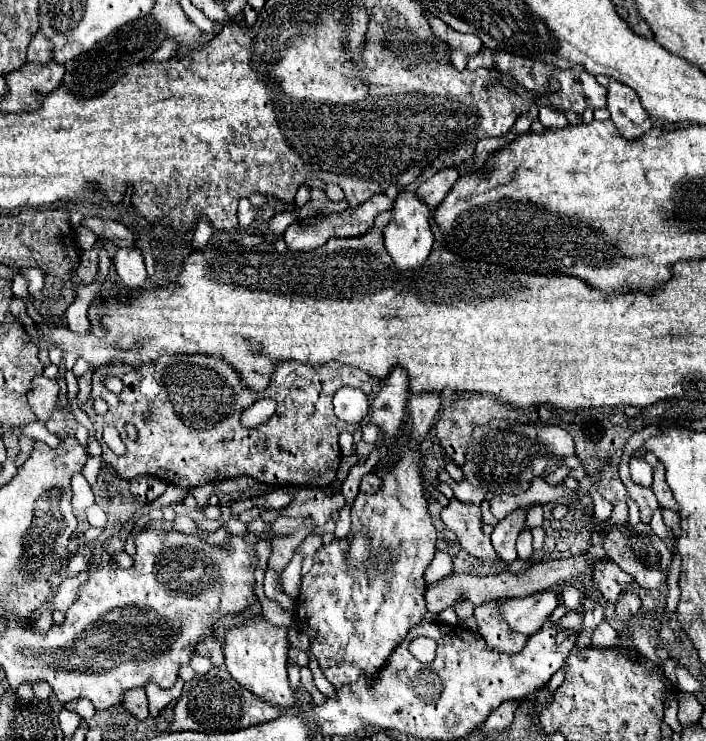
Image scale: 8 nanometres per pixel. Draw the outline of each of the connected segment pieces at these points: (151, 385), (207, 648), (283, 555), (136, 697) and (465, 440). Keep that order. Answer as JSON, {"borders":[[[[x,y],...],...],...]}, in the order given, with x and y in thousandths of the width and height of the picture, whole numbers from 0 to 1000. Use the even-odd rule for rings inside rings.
{"borders":[[[[231,479],[220,487],[203,490],[200,495],[188,493],[154,493],[140,495],[132,501],[132,525],[129,525],[129,541],[137,536],[149,538],[154,547],[154,555],[149,560],[137,560],[132,549],[118,547],[118,555],[126,560],[135,576],[135,590],[146,603],[146,619],[152,628],[157,628],[177,649],[186,649],[197,641],[220,641],[225,646],[234,646],[245,655],[259,657],[285,657],[290,652],[313,652],[327,644],[353,641],[370,652],[381,652],[384,657],[401,657],[418,652],[418,657],[466,657],[477,646],[477,630],[483,622],[483,606],[480,606],[480,587],[492,579],[494,584],[506,582],[508,571],[489,571],[475,563],[472,557],[472,533],[480,522],[506,522],[514,530],[525,530],[525,509],[506,498],[486,493],[480,487],[466,487],[458,493],[432,493],[421,487],[398,487],[390,493],[390,501],[384,506],[384,517],[375,528],[356,528],[350,520],[341,517],[341,506],[313,482],[305,479]],[[163,506],[174,514],[174,528],[169,533],[152,528],[146,522],[146,509]],[[387,536],[392,541],[390,560],[364,574],[364,576],[344,576],[341,574],[341,557],[358,547],[364,538]],[[157,571],[169,579],[171,592],[180,603],[177,614],[163,614],[152,606],[152,601],[143,592],[146,574]],[[177,574],[191,574],[194,590],[186,592],[180,587]]],[[[290,857],[290,862],[276,873],[279,881],[285,884],[296,884],[302,889],[305,897],[316,897],[316,879],[313,879],[313,862],[307,862],[307,857]]],[[[426,711],[421,719],[415,722],[407,722],[407,725],[398,725],[398,722],[387,722],[384,725],[384,735],[387,735],[387,744],[384,744],[384,752],[381,752],[381,768],[390,768],[390,771],[401,771],[404,762],[412,757],[412,752],[418,749],[418,738],[438,722],[441,717],[435,711]]],[[[188,930],[188,933],[180,933],[177,935],[177,943],[171,946],[171,951],[188,965],[194,968],[197,973],[205,973],[211,968],[211,960],[208,960],[208,938],[203,930]]],[[[659,530],[656,536],[644,538],[639,547],[627,549],[627,555],[622,555],[622,563],[616,568],[616,582],[619,582],[619,590],[622,590],[625,601],[630,603],[633,614],[653,630],[661,622],[659,614],[661,614],[661,606],[664,606],[664,598],[667,598],[670,579],[678,576],[678,574],[690,574],[701,563],[712,563],[712,565],[721,565],[721,568],[729,568],[732,565],[732,571],[746,571],[749,568],[746,560],[738,552],[727,552],[724,547],[701,538],[698,533]]]]}

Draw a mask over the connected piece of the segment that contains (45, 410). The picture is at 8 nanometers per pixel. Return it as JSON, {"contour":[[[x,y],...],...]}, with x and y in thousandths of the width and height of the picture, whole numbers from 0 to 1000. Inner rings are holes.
{"contour":[[[61,506],[47,511],[38,538],[55,568],[64,565],[64,560],[69,560],[69,549],[81,547],[81,533],[84,533],[84,520],[78,511],[67,511]]]}

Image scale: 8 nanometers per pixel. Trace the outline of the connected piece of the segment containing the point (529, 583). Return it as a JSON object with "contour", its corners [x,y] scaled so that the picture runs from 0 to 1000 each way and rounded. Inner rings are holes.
{"contour":[[[840,735],[834,738],[829,746],[823,749],[812,749],[803,754],[772,754],[763,757],[758,762],[752,762],[752,768],[746,768],[744,773],[707,773],[707,776],[667,776],[667,773],[644,773],[636,776],[636,781],[630,781],[630,787],[619,787],[619,792],[605,792],[602,800],[602,814],[605,814],[605,825],[613,830],[622,830],[630,822],[642,822],[647,811],[667,811],[670,819],[678,819],[684,814],[695,814],[695,811],[712,811],[712,808],[724,808],[724,806],[749,806],[755,800],[763,798],[775,798],[775,795],[786,795],[795,787],[814,781],[814,779],[837,779],[840,776],[840,765],[843,760],[857,760],[863,757],[860,744],[854,744],[851,735]]]}

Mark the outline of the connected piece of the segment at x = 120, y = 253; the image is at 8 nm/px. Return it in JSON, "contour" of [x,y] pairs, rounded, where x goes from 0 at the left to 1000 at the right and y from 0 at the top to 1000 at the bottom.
{"contour":[[[166,336],[166,341],[160,344],[160,358],[163,358],[163,366],[177,387],[186,387],[186,390],[203,387],[208,368],[205,368],[205,355],[203,355],[200,339]]]}

